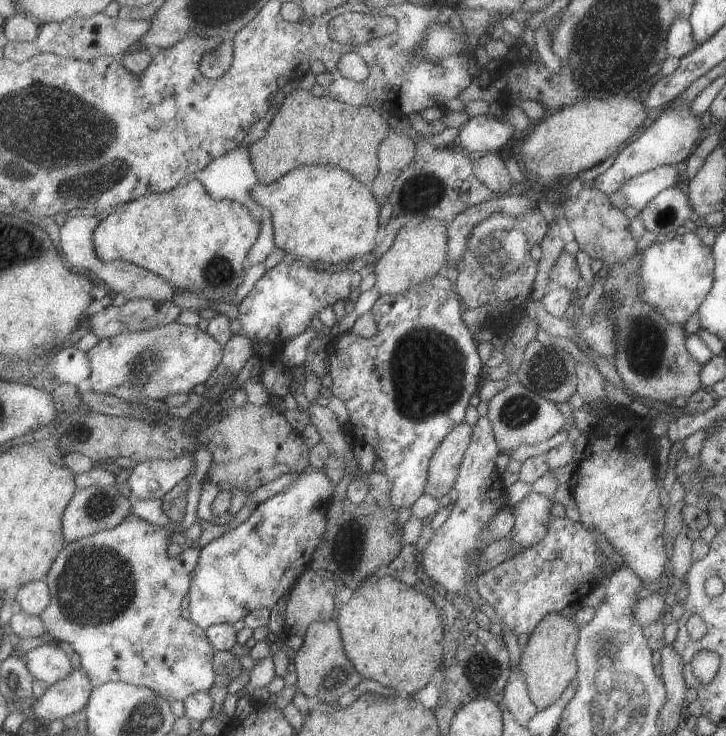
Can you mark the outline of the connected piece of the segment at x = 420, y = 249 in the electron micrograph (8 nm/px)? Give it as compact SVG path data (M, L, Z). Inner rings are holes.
M425 219L416 227L402 228L391 248L375 264L375 286L378 292L381 295L398 295L439 274L437 270L445 264L446 230L445 225L435 219Z

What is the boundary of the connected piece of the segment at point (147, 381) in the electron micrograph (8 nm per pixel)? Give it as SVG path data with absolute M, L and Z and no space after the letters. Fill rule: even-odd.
M177 320L151 330L101 339L86 353L92 368L90 386L94 391L138 403L139 398L164 401L172 394L189 393L197 384L206 383L224 359L224 345L209 331Z

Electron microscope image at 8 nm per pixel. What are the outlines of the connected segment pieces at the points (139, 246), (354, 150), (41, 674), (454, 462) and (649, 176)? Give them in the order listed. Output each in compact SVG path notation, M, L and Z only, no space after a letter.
M193 179L177 185L168 193L151 193L116 205L116 210L95 229L94 244L104 261L135 263L156 272L184 291L218 300L219 297L233 298L237 294L237 286L241 282L239 276L246 268L249 251L258 241L261 231L261 221L253 216L247 206L231 199L217 200L200 180Z
M298 87L284 99L266 135L251 144L250 153L261 183L273 184L299 166L331 165L352 172L361 182L371 186L380 175L380 146L389 138L392 130L389 119L383 118L381 112L373 105L354 107L328 92L317 97L311 95L309 90Z
M41 645L24 655L29 670L35 679L42 680L47 686L59 683L60 680L67 679L74 671L71 658L65 650L61 650L58 645Z
M459 423L453 427L444 440L436 448L432 463L429 467L426 493L436 499L455 488L460 463L463 462L464 452L472 440L472 426Z
M661 165L626 180L617 192L624 196L627 205L640 211L660 190L675 187L682 177L682 166Z

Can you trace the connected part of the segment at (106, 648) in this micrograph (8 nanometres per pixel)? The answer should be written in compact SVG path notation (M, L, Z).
M132 513L119 526L115 528L89 535L84 539L79 539L67 544L61 554L57 557L56 563L53 564L51 572L45 578L48 582L52 601L51 604L40 614L45 623L46 630L58 641L67 641L74 650L81 656L81 668L91 679L94 687L100 687L109 681L127 681L139 686L152 688L156 693L163 695L167 700L186 701L192 694L211 690L211 686L216 684L217 672L213 670L213 653L214 646L211 644L207 631L201 628L195 621L185 620L181 616L183 612L183 598L190 593L192 586L193 574L197 565L200 563L201 549L185 549L179 556L171 558L167 554L167 548L173 540L175 530L169 527L159 526L150 523L148 520Z

